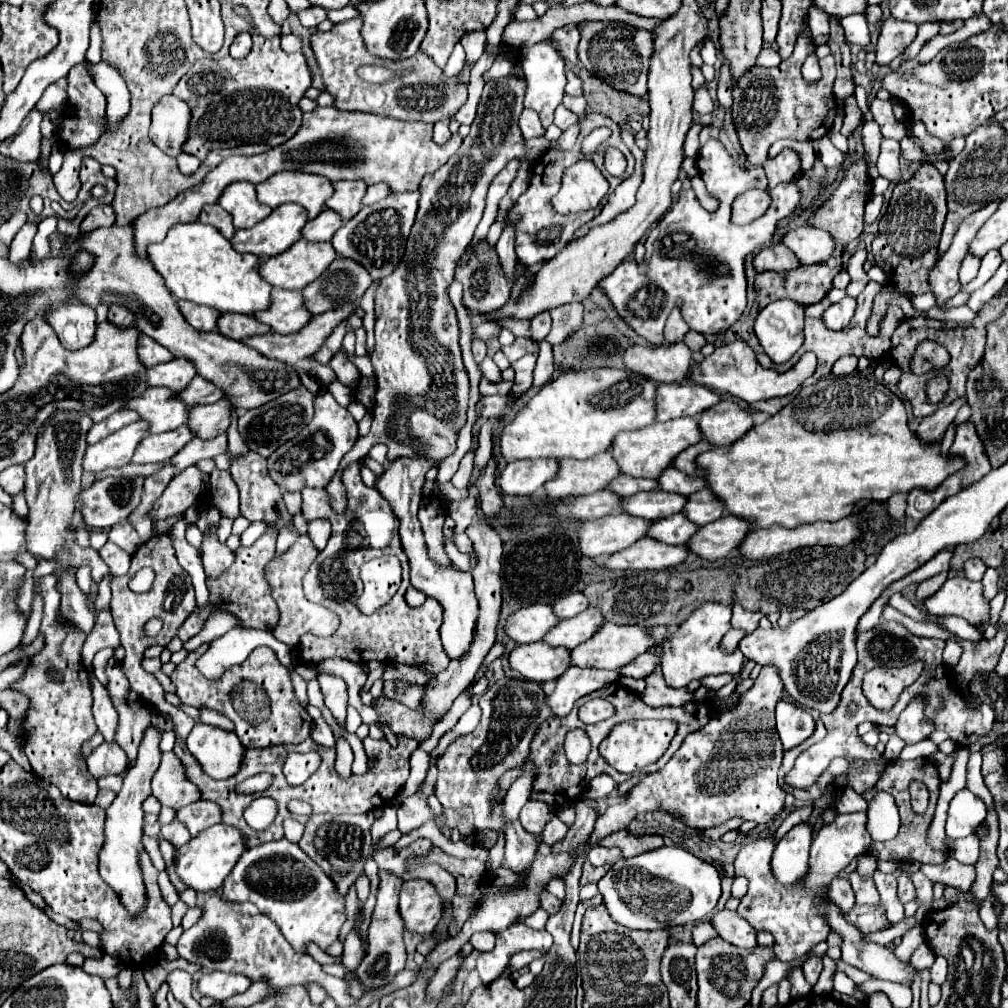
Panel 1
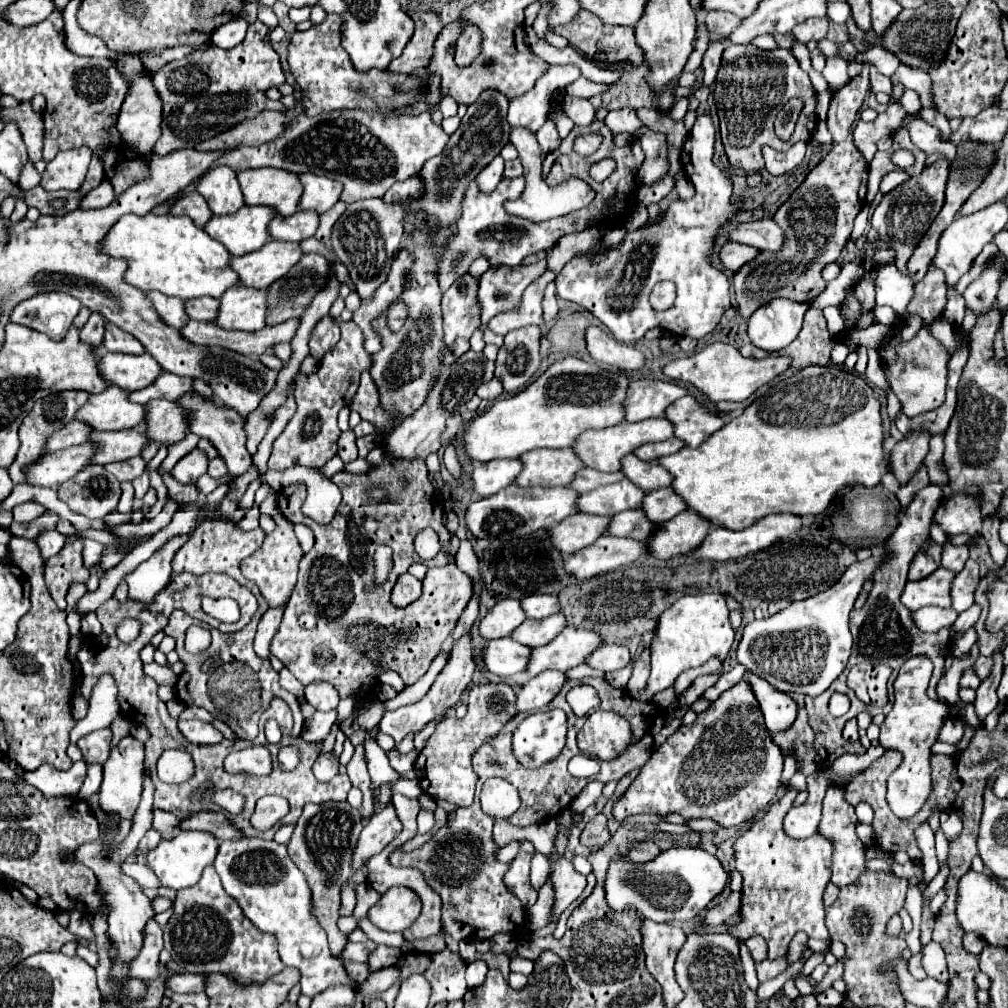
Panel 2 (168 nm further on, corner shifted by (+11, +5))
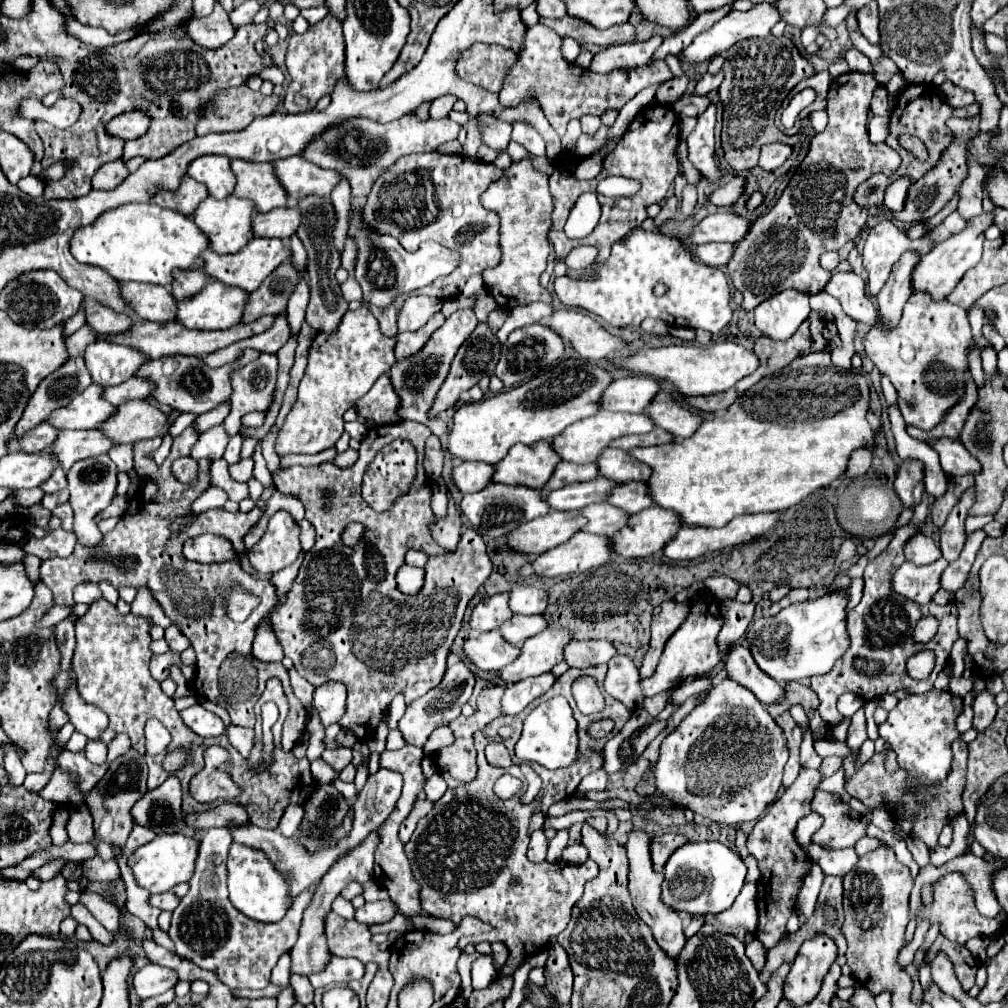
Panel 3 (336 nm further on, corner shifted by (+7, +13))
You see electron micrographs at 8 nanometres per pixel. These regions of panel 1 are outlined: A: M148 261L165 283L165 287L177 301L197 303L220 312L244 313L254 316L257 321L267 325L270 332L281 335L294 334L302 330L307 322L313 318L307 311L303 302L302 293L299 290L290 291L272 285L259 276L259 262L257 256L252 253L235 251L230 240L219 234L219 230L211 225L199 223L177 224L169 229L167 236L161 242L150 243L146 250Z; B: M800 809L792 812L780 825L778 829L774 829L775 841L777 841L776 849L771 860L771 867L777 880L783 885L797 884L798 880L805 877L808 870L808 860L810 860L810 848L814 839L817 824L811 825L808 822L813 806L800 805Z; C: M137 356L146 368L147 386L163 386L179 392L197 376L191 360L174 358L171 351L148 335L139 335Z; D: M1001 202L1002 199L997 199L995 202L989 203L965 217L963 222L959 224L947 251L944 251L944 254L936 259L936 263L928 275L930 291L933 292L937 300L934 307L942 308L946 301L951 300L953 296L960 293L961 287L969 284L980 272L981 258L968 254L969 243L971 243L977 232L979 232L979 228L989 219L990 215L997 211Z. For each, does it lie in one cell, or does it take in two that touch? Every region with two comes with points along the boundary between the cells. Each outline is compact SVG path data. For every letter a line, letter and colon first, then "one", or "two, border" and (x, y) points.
A: two, border (272, 288), (269, 292), (270, 304), (253, 315)
B: two, border (807, 822), (801, 821), (796, 824), (778, 842)
C: two, border (174, 358), (159, 362), (145, 367)
D: two, border (968, 254), (962, 259), (957, 272), (958, 281), (962, 285)

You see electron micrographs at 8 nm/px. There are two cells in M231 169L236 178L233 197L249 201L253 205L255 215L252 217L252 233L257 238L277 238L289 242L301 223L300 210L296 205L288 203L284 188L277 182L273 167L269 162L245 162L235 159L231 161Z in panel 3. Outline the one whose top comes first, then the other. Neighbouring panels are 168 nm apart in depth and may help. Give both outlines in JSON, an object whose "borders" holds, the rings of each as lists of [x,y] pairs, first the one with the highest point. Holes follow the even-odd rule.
{"borders":[[[[235,159],[231,169],[236,178],[233,197],[252,203],[255,213],[287,206],[287,194],[277,182],[271,163]]],[[[296,205],[274,208],[269,212],[255,213],[252,217],[252,233],[257,238],[277,238],[289,242],[301,223],[300,210]]]]}

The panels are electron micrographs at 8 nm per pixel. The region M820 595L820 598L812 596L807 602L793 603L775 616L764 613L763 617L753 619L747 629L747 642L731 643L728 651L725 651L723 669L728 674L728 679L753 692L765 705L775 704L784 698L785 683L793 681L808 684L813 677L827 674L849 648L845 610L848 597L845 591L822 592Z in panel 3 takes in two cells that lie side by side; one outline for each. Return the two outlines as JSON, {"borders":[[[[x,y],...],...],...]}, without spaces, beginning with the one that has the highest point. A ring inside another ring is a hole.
{"borders":[[[[836,591],[820,595],[820,598],[812,596],[807,602],[793,603],[775,616],[764,613],[748,627],[747,643],[756,665],[776,682],[808,684],[813,677],[827,674],[848,650],[847,594]]],[[[731,643],[725,651],[723,669],[728,679],[753,692],[765,704],[775,704],[784,698],[784,684],[776,682],[756,665],[749,644]]]]}

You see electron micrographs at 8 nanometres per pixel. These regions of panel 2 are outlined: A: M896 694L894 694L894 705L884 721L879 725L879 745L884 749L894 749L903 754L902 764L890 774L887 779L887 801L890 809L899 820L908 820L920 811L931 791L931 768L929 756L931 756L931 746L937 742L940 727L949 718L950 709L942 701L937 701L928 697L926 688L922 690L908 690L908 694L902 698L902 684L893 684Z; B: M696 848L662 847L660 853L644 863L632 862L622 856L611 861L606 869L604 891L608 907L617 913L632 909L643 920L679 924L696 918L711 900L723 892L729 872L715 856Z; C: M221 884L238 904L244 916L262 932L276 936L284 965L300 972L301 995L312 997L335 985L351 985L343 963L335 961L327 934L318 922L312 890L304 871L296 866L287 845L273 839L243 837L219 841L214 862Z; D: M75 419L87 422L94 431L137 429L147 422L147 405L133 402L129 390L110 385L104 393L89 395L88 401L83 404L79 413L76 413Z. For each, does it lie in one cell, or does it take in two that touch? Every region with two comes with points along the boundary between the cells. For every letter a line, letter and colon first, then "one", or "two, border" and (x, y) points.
A: one
B: one
C: one
D: one

